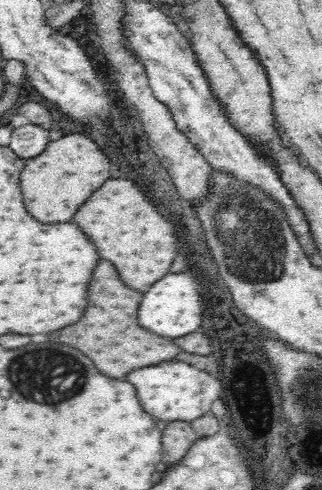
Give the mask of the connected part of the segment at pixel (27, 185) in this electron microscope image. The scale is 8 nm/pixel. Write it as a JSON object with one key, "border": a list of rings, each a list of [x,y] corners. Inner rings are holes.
{"border":[[[71,133],[50,141],[42,154],[26,162],[26,168],[20,174],[28,214],[40,222],[72,220],[78,206],[84,204],[106,180],[110,180],[110,166],[110,157],[84,133]]]}

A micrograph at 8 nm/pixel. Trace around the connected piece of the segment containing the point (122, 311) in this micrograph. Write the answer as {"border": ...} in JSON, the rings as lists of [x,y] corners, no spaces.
{"border":[[[102,260],[100,266],[96,266],[92,278],[94,280],[90,284],[90,300],[88,300],[90,306],[86,314],[78,324],[72,324],[64,330],[50,334],[54,342],[68,344],[72,348],[82,350],[88,358],[96,362],[96,368],[110,378],[112,376],[124,378],[128,372],[136,368],[144,368],[150,364],[154,366],[156,362],[172,361],[182,353],[183,348],[174,344],[170,338],[148,334],[146,330],[142,330],[142,326],[136,324],[136,314],[142,302],[142,294],[124,286],[124,282],[120,282],[120,274],[116,274],[116,268],[112,266],[112,262]]]}

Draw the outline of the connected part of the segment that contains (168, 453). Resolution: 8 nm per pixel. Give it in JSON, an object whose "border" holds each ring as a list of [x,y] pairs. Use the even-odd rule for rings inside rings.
{"border":[[[184,421],[169,422],[162,432],[162,446],[164,446],[162,460],[164,460],[164,464],[180,462],[186,456],[188,448],[199,437],[191,423]]]}

